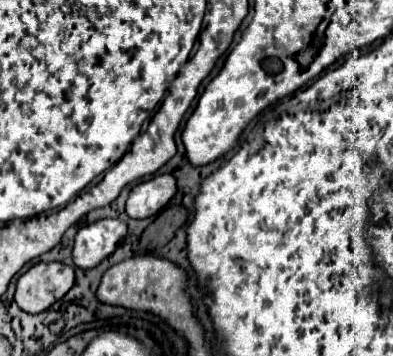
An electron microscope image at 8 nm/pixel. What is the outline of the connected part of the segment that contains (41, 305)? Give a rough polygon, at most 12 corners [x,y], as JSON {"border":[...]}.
{"border":[[36,263],[16,285],[16,303],[42,313],[74,285],[64,263]]}

